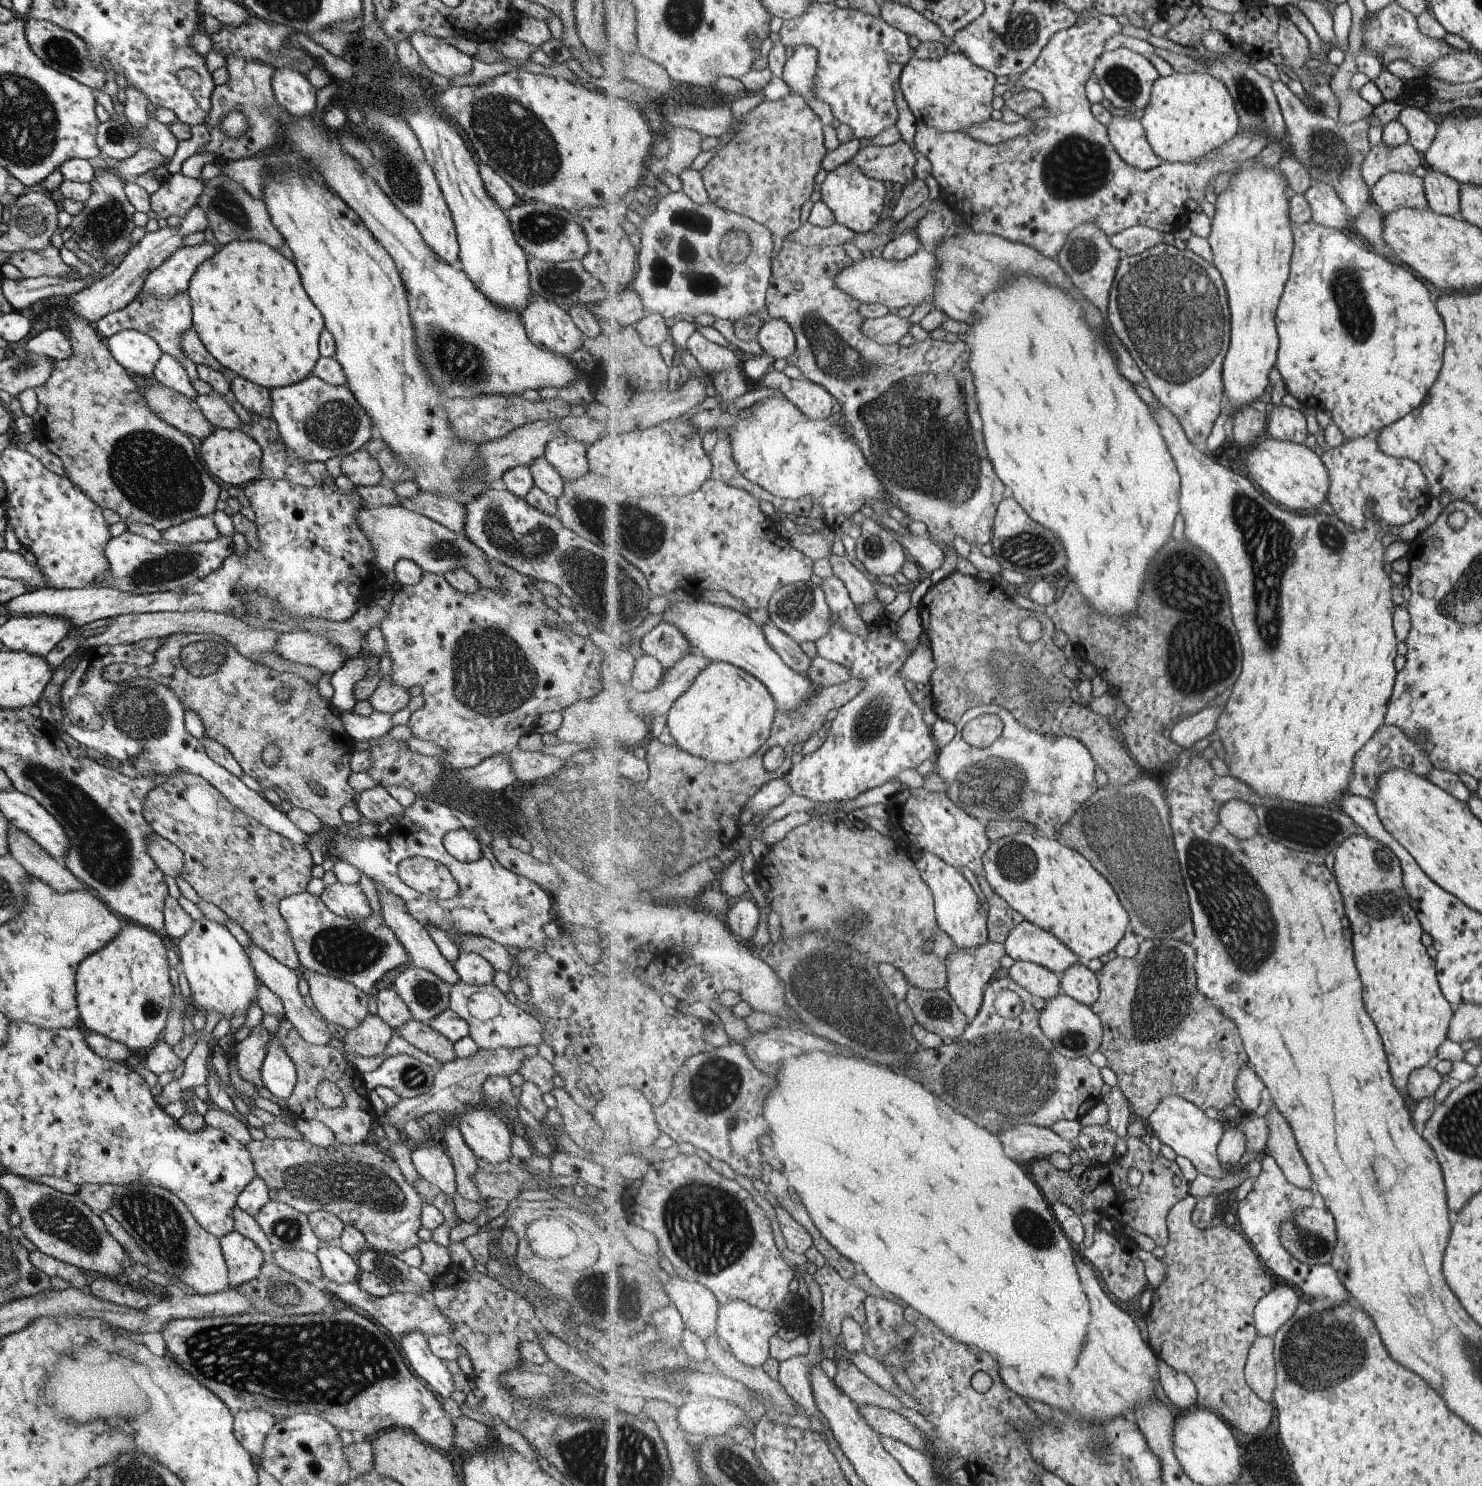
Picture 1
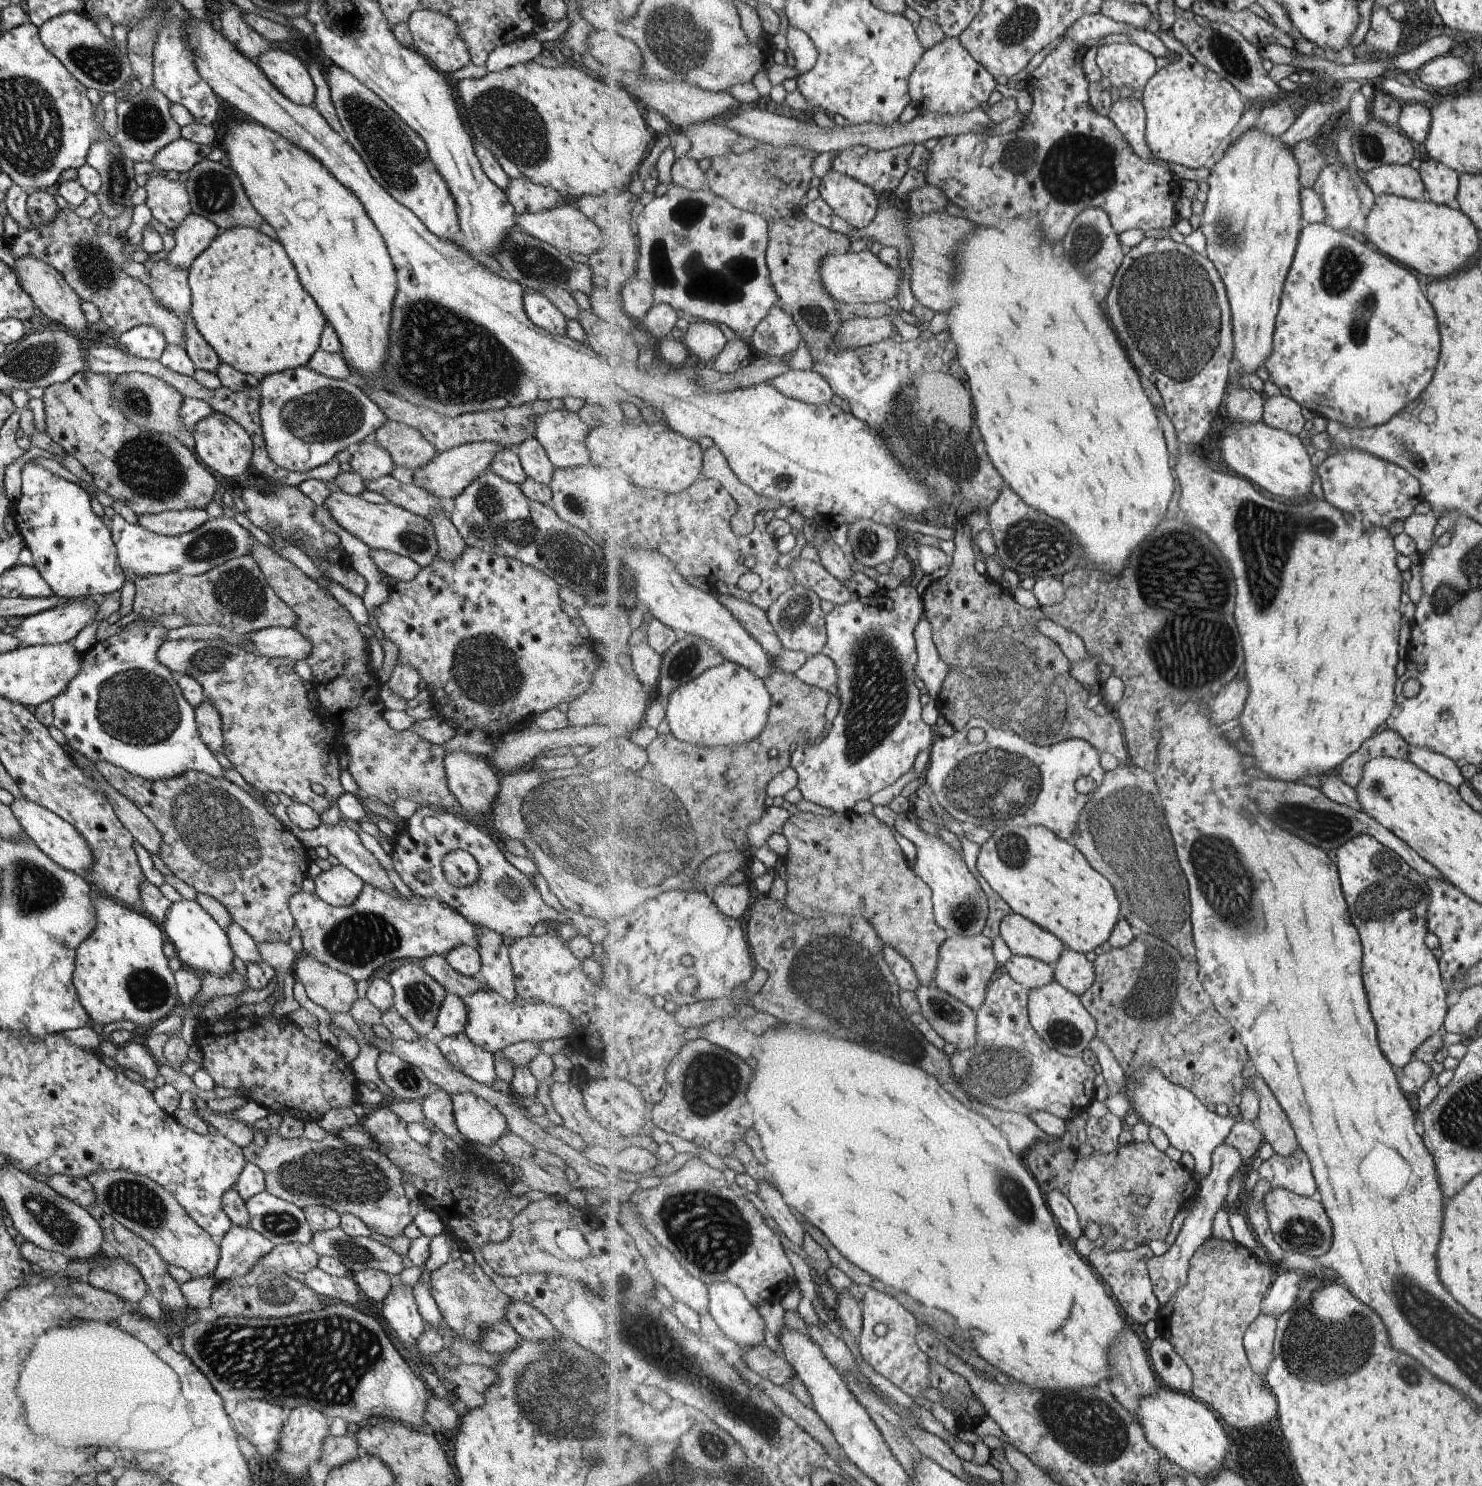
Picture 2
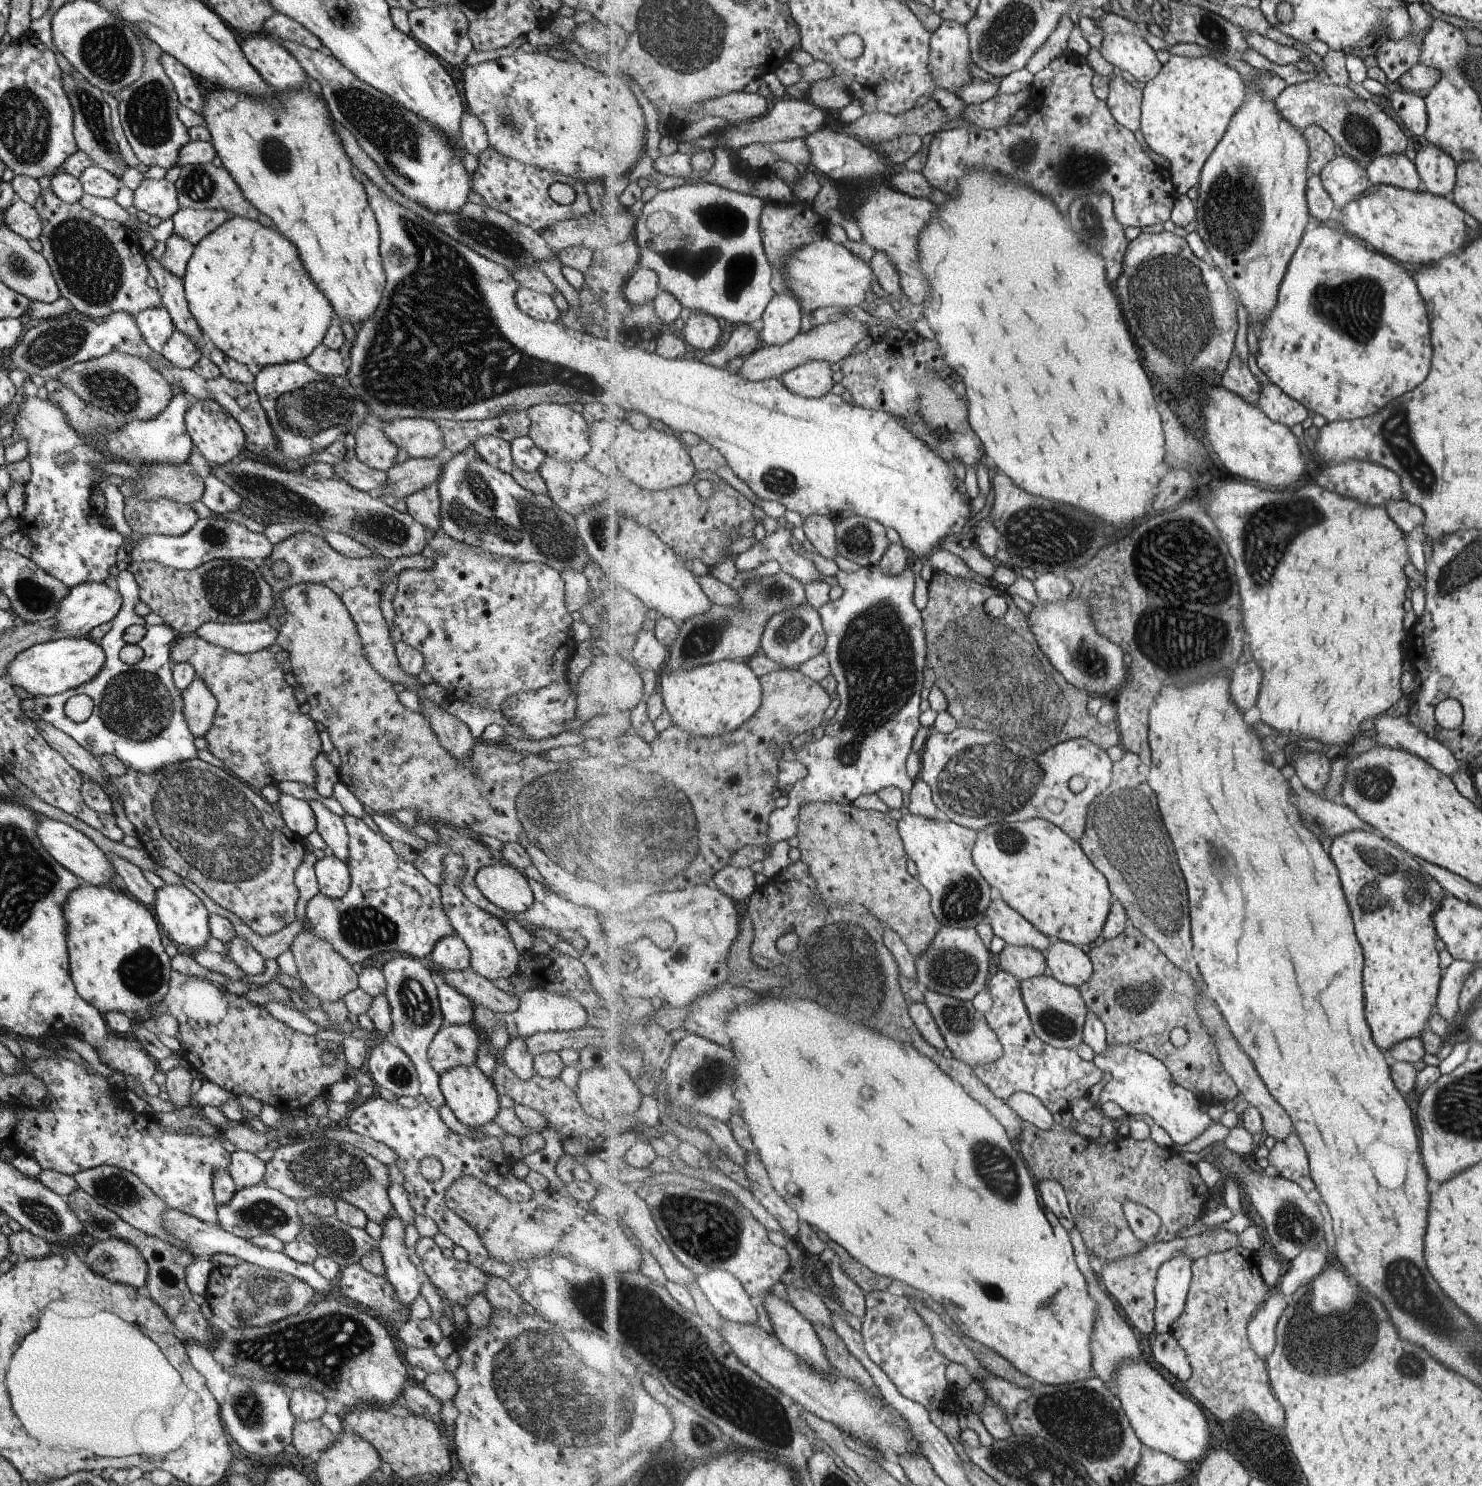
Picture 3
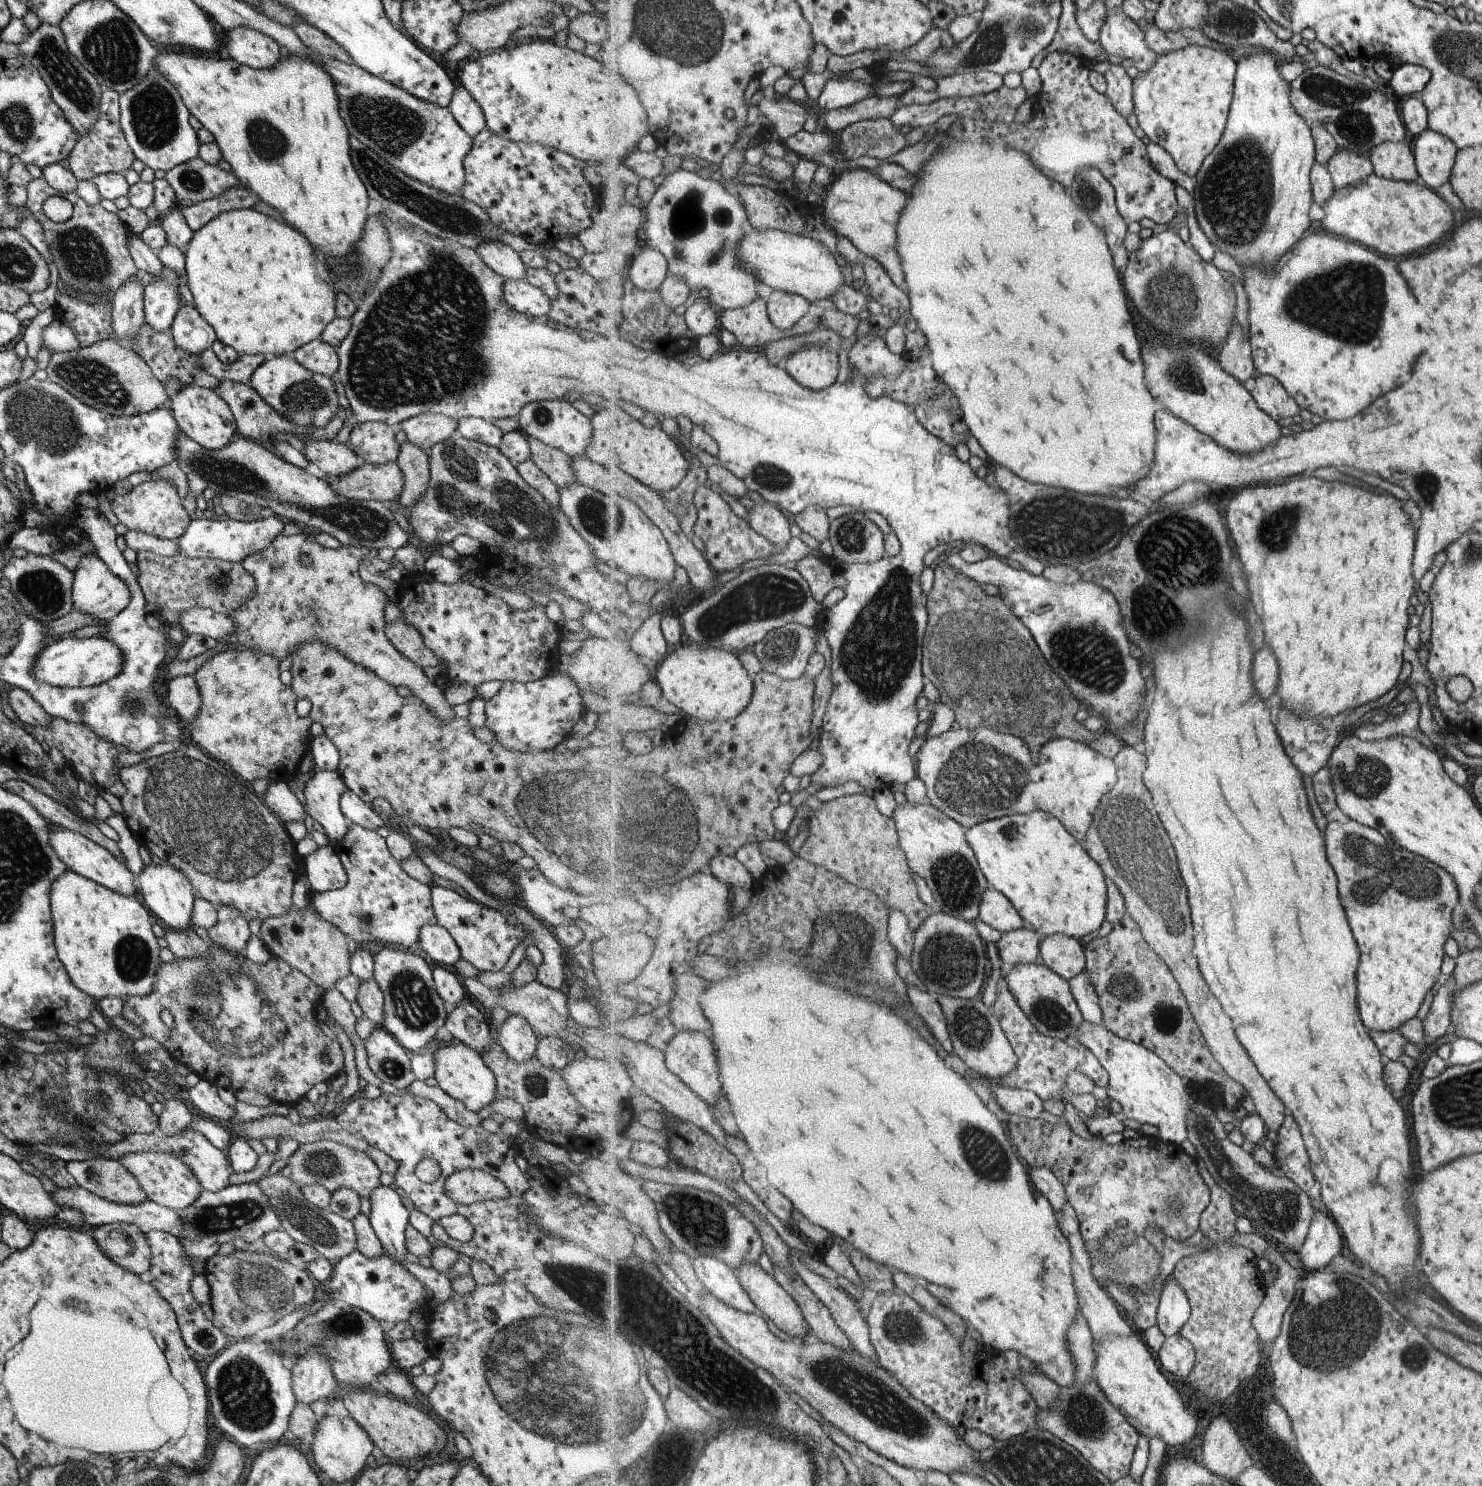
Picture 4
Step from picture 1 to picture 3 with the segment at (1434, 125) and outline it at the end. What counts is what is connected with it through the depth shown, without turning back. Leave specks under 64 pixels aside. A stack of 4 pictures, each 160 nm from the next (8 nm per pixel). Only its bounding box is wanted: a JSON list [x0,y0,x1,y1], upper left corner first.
[1387,90,1430,136]

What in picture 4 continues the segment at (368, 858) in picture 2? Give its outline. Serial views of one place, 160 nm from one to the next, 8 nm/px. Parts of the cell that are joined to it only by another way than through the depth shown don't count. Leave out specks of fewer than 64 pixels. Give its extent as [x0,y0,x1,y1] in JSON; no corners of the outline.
[303,770,347,843]

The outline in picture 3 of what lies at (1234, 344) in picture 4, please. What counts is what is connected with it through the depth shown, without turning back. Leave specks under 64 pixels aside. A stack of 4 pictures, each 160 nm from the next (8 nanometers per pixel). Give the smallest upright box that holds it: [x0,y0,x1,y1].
[1222,352,1263,404]

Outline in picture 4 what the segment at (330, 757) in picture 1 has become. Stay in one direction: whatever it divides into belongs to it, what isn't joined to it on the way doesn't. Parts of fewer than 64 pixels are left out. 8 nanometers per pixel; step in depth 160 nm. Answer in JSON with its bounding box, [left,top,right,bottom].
[189,649,312,784]

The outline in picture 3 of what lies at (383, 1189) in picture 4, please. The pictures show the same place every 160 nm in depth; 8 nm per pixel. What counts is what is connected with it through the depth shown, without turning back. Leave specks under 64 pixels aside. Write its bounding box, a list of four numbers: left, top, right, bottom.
[379,1215,420,1308]

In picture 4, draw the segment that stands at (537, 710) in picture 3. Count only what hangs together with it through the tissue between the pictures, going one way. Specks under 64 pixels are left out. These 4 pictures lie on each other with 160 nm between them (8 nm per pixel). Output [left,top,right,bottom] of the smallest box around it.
[484,672,591,753]

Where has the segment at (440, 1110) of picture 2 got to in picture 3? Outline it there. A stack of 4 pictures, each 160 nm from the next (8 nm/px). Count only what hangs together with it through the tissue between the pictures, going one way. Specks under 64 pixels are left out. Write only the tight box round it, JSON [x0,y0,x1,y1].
[380,953,445,1110]

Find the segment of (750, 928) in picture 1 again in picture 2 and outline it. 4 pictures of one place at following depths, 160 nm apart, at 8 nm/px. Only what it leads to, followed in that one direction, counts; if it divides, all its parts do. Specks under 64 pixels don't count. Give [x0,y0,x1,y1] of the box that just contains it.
[711,882,751,921]

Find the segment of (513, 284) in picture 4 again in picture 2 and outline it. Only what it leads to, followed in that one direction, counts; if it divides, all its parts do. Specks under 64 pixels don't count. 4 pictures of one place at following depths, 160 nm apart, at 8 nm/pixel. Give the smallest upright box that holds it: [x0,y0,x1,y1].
[522,291,566,335]

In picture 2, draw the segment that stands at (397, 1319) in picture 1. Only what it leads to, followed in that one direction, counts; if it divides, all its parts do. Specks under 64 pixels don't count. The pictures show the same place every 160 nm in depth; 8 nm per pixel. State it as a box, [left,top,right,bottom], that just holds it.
[282,1267,364,1305]

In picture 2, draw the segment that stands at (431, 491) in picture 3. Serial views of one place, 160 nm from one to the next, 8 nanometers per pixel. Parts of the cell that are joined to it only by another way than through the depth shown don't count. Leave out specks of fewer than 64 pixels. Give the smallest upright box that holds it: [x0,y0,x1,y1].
[427,509,466,561]

